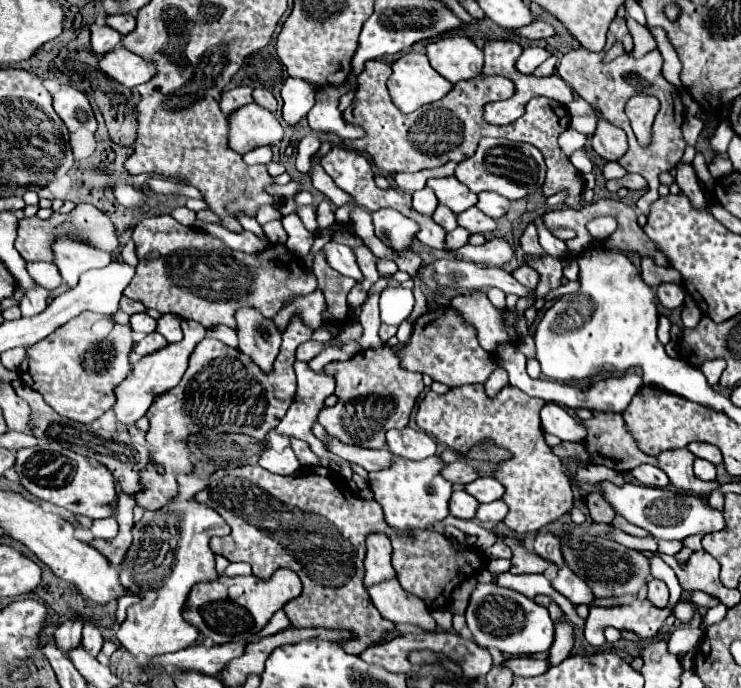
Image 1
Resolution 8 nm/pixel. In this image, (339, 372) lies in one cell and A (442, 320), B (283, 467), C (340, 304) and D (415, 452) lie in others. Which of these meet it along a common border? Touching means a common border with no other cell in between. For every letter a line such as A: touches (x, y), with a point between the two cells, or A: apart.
A: touches (400, 365)
B: apart
C: apart
D: touches (389, 430)

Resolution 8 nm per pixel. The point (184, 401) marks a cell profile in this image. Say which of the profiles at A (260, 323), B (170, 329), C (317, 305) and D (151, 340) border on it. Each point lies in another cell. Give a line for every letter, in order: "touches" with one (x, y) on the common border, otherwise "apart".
A: touches (256, 363)
B: apart
C: touches (302, 320)
D: apart

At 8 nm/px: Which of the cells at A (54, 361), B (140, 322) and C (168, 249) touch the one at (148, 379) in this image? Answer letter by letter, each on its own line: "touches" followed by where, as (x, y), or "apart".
A: touches (114, 391)
B: apart
C: touches (196, 322)

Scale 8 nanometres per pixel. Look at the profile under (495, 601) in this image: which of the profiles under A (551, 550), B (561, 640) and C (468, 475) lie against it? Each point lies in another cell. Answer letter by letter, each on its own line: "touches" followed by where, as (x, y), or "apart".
A: apart
B: touches (553, 636)
C: apart

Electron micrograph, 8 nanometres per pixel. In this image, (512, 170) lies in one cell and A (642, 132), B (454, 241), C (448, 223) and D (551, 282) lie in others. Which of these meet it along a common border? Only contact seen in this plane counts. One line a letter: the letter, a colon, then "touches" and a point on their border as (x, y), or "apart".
A: apart
B: apart
C: apart
D: apart

